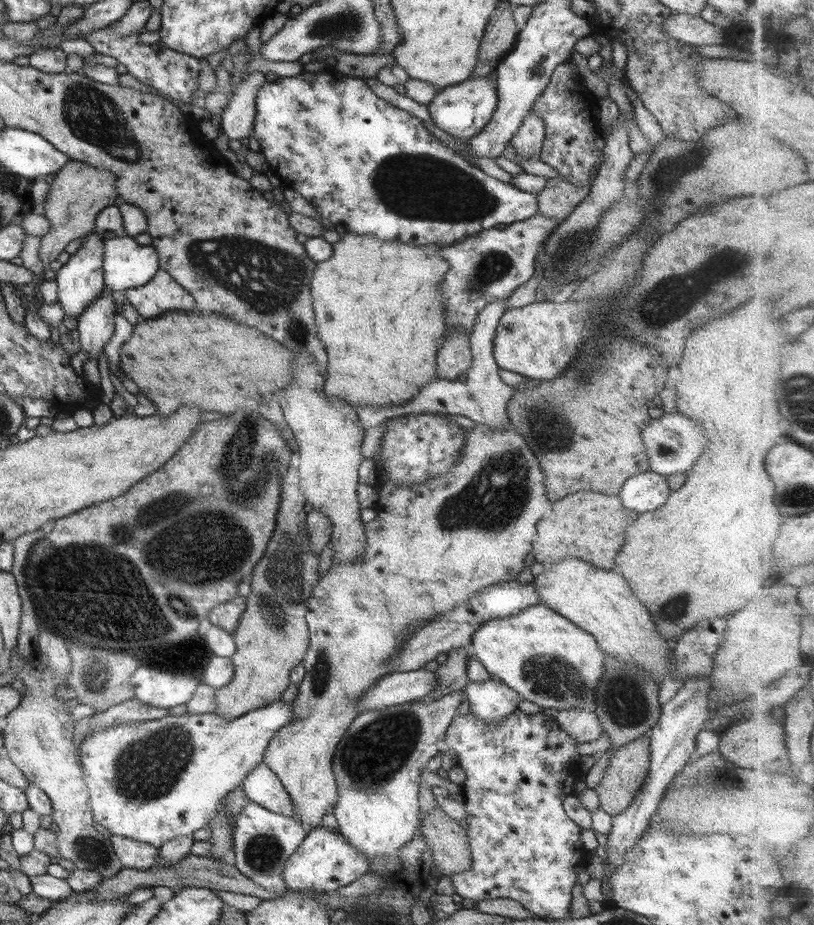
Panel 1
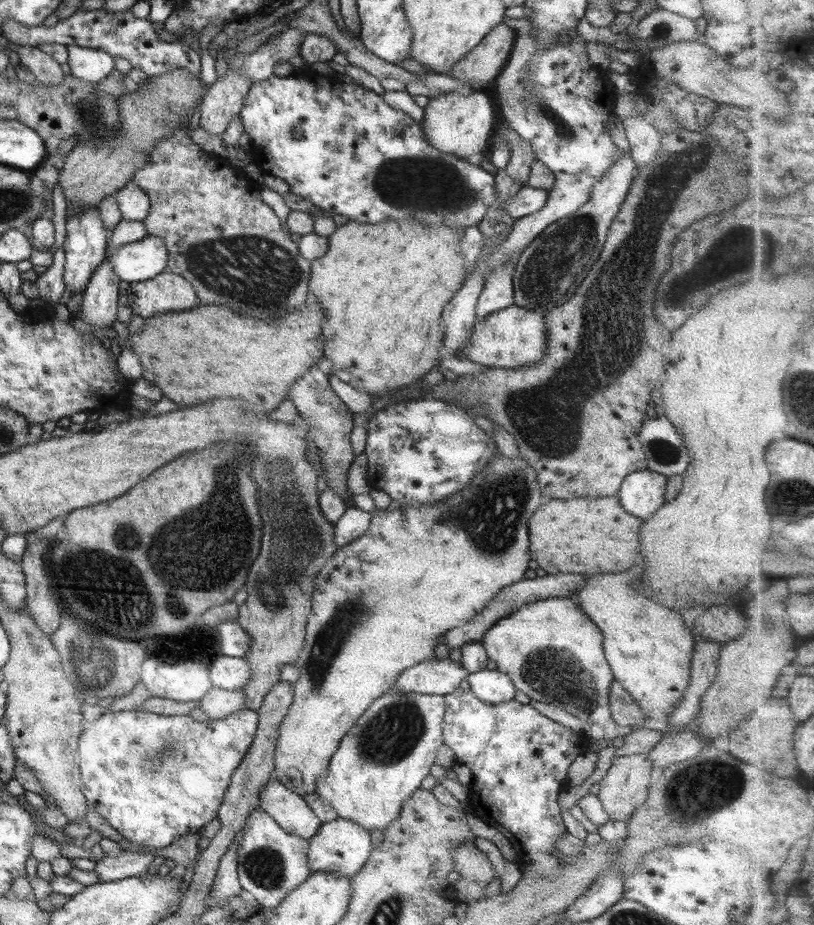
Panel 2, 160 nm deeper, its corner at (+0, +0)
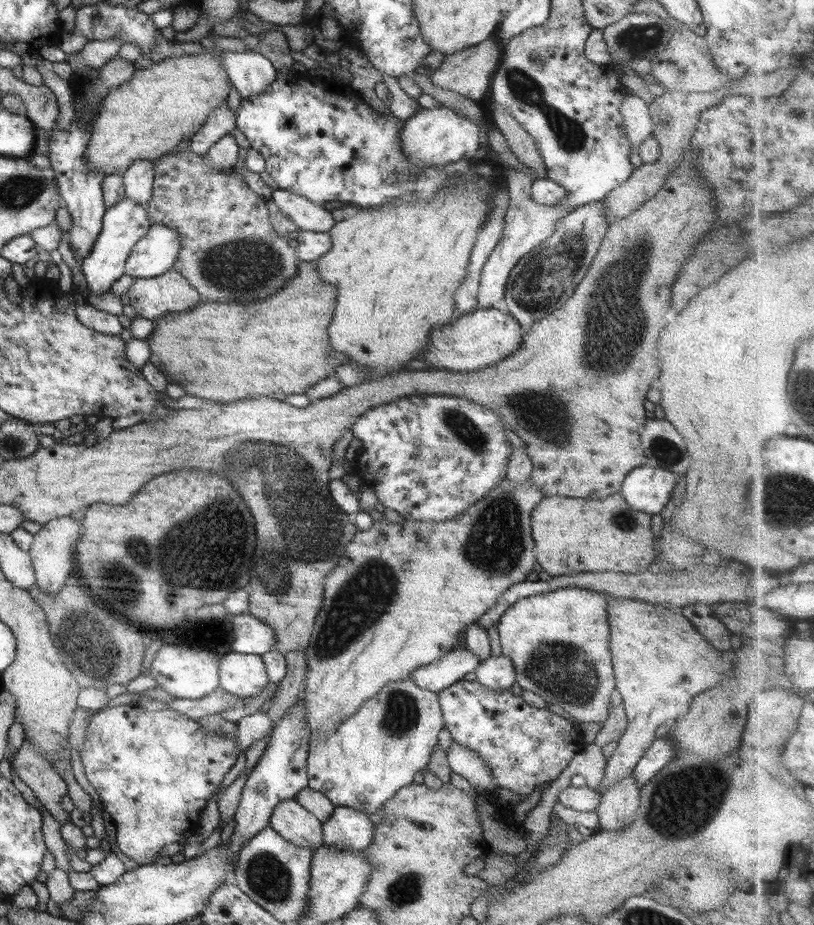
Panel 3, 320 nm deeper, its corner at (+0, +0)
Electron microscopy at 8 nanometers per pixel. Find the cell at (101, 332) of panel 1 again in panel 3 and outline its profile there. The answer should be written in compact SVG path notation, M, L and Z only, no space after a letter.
M124 197L113 207L108 207L103 214L102 232L95 239L90 252L81 260L82 272L87 287L94 294L108 293L112 283L125 273L126 261L131 256L134 245L147 236L151 222L145 205Z

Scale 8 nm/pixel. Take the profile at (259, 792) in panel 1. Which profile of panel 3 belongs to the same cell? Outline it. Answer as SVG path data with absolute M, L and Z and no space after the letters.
M294 797L277 804L269 821L270 827L296 846L315 850L325 844L323 822L300 806Z

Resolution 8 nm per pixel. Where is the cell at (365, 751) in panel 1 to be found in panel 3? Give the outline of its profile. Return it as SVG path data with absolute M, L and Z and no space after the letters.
M412 679L387 682L348 720L329 733L311 738L308 786L327 796L336 807L347 806L370 815L380 810L397 790L412 784L416 772L426 768L444 725L437 693L424 690Z

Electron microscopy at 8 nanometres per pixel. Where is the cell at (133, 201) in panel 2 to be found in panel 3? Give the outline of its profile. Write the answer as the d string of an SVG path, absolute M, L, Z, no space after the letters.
M146 159L132 163L123 173L125 196L143 205L152 196L155 161Z

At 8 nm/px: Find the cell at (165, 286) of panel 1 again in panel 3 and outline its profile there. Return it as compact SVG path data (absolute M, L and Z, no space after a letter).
M174 270L162 276L135 279L127 294L138 317L153 321L168 313L196 308L202 300L186 277Z

